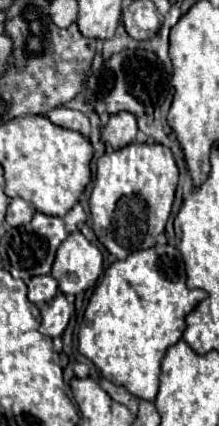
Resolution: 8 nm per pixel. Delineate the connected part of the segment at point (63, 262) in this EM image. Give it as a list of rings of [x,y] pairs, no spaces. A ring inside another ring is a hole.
[[[81,231],[69,233],[59,245],[51,275],[59,283],[59,291],[65,295],[77,295],[93,287],[103,271],[101,251],[85,239]]]

